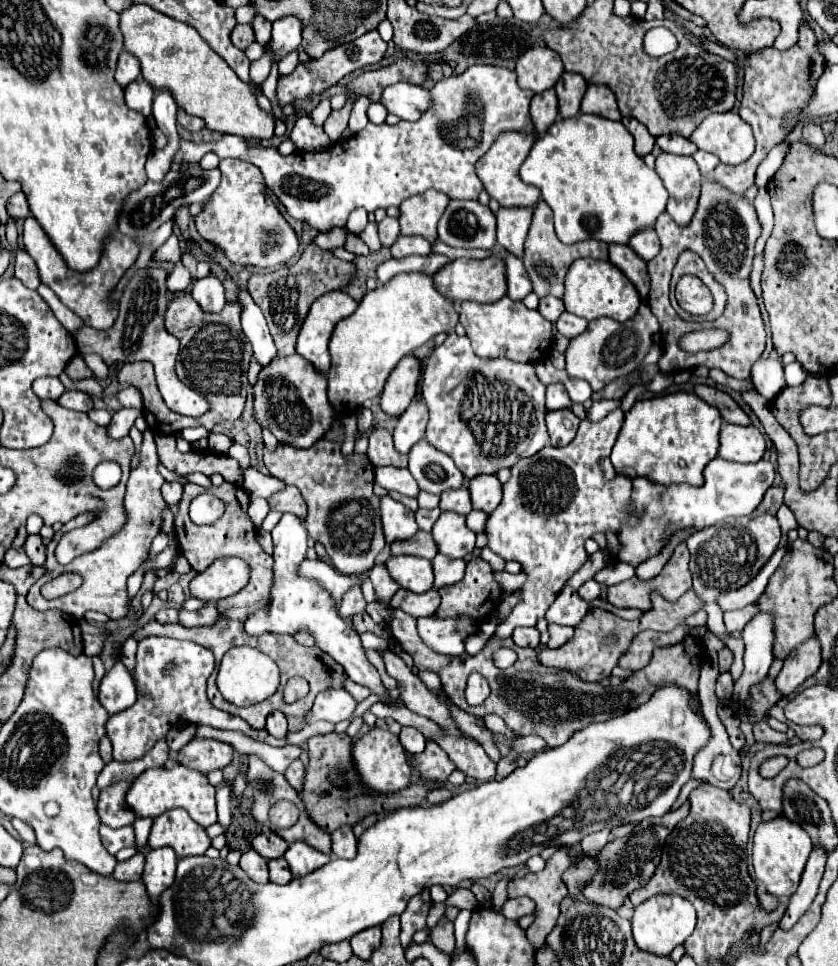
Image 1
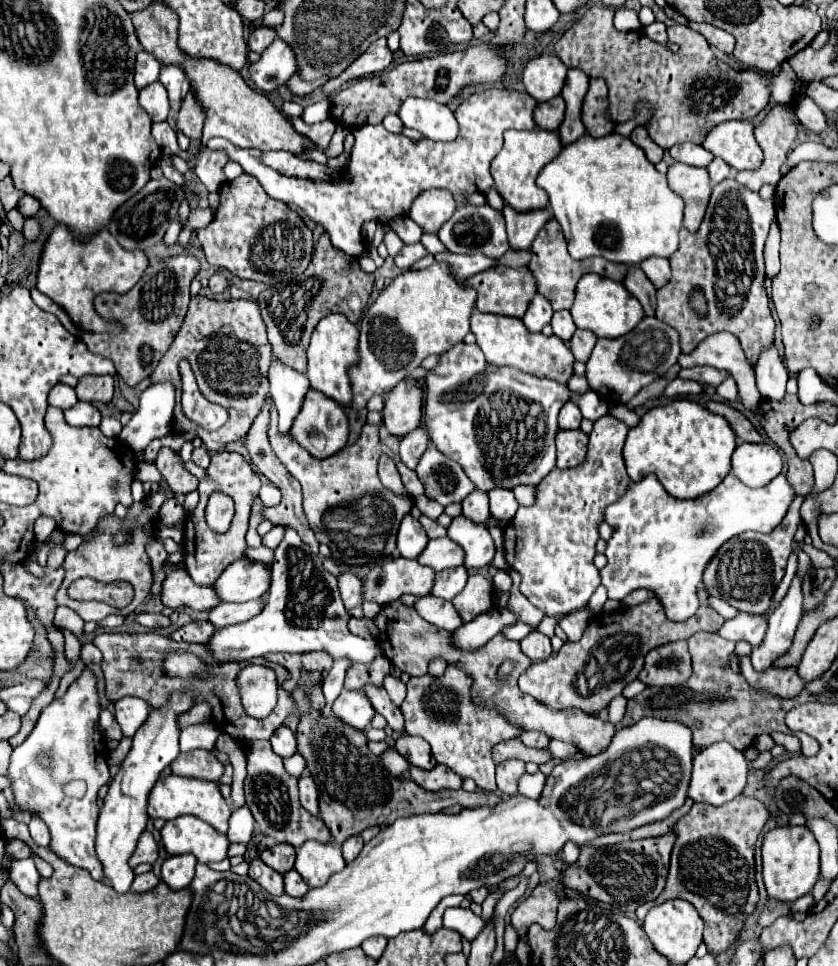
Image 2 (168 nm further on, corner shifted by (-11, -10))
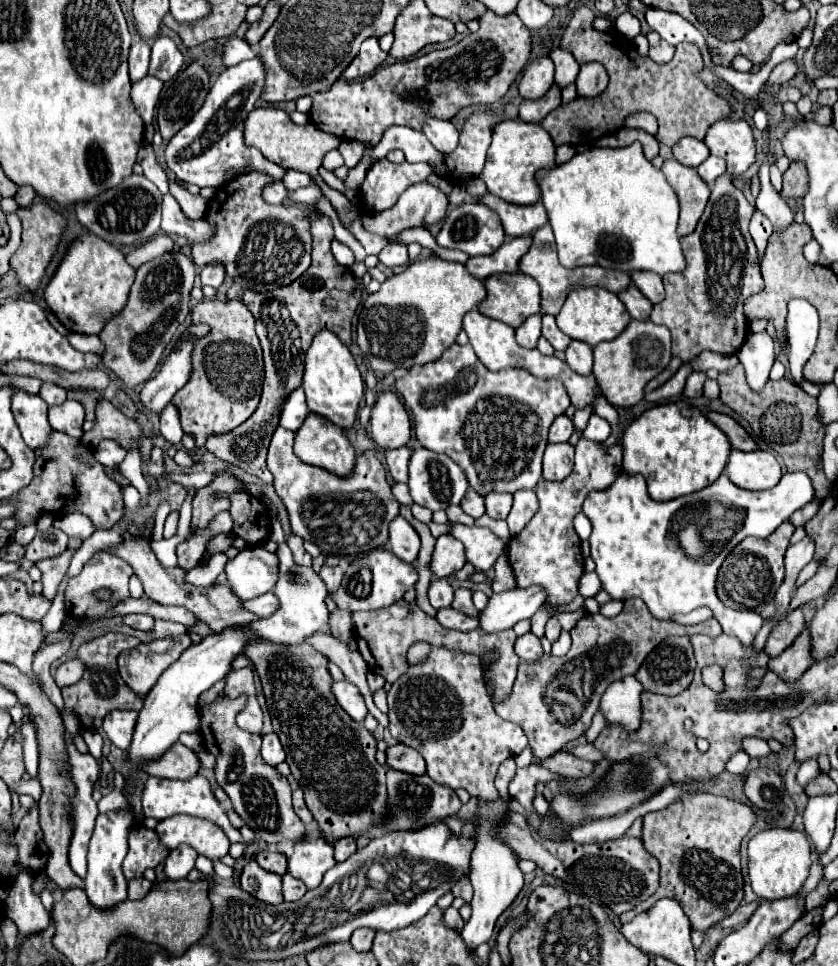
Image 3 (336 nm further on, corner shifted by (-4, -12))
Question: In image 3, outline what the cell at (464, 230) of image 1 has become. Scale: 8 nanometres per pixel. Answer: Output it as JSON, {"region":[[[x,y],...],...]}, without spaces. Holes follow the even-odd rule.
{"region":[[[478,201],[462,203],[462,205],[450,209],[448,215],[444,217],[444,225],[442,225],[440,233],[436,235],[436,243],[440,247],[460,249],[472,257],[474,255],[490,255],[504,243],[504,239],[506,239],[506,233],[502,229],[498,215],[490,207],[486,207],[484,203],[478,203]]]}

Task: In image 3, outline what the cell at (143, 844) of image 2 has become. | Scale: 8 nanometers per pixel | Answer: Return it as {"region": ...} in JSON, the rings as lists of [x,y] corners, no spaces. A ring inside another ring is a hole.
{"region":[[[142,823],[134,825],[128,835],[128,855],[122,863],[126,879],[142,877],[146,869],[154,869],[168,857],[168,853],[168,847],[160,843],[156,831],[144,827]]]}

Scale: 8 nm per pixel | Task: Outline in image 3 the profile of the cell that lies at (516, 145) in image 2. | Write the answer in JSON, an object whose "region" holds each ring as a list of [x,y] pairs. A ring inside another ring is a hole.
{"region":[[[504,119],[492,131],[492,143],[488,147],[486,167],[480,173],[480,179],[486,183],[488,193],[514,205],[532,205],[540,201],[536,171],[554,167],[554,155],[556,147],[552,143],[552,137],[538,123],[526,123],[522,119]]]}

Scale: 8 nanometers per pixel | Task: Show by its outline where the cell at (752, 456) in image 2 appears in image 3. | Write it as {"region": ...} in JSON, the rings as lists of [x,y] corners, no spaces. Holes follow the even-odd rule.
{"region":[[[732,449],[724,471],[734,485],[740,485],[742,489],[752,489],[752,491],[772,489],[782,477],[778,459],[768,451],[744,453],[744,451]]]}

